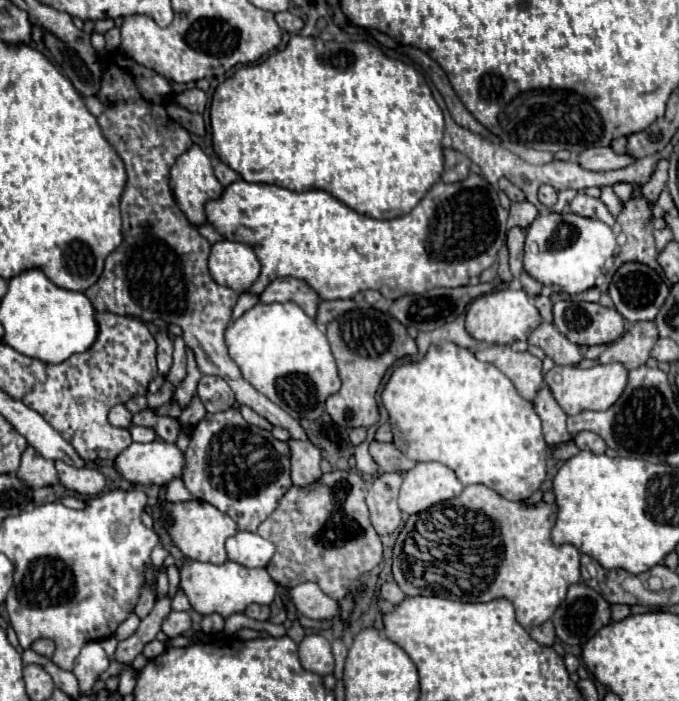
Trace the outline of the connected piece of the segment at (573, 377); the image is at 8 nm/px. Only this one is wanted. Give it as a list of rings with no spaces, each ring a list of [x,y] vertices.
[[[622,363],[596,365],[590,369],[566,365],[566,367],[554,367],[546,373],[546,385],[550,387],[554,399],[564,409],[566,415],[576,415],[584,409],[604,411],[604,409],[612,407],[618,401],[618,397],[622,395],[626,383],[628,383],[628,369]]]

